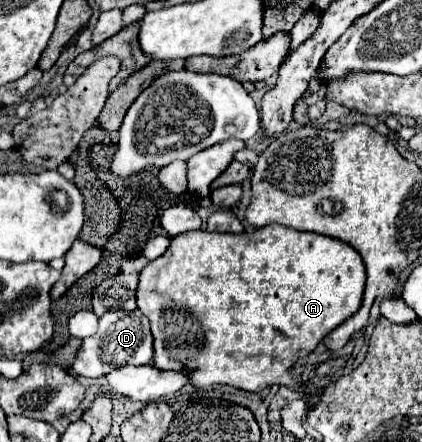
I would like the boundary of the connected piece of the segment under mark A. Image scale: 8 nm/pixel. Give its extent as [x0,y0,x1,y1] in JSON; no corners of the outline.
[136,224,366,392]

